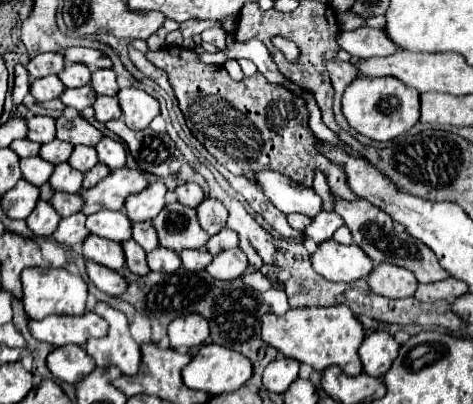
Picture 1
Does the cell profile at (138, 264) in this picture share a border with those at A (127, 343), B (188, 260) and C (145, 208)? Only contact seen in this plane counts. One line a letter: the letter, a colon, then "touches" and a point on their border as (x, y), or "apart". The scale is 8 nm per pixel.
A: apart
B: apart
C: apart

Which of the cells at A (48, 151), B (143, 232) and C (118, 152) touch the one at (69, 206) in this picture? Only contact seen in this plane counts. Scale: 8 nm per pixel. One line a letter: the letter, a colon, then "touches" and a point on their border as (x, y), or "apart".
A: apart
B: apart
C: apart

